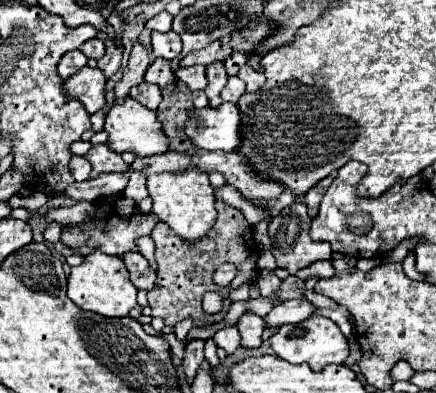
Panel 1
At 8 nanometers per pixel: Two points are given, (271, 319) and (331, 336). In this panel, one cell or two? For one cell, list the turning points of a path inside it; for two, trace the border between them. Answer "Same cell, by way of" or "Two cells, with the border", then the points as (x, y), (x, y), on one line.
Two cells, with the border (279, 328), (280, 326), (286, 324), (302, 323), (303, 321), (310, 319), (314, 314)

